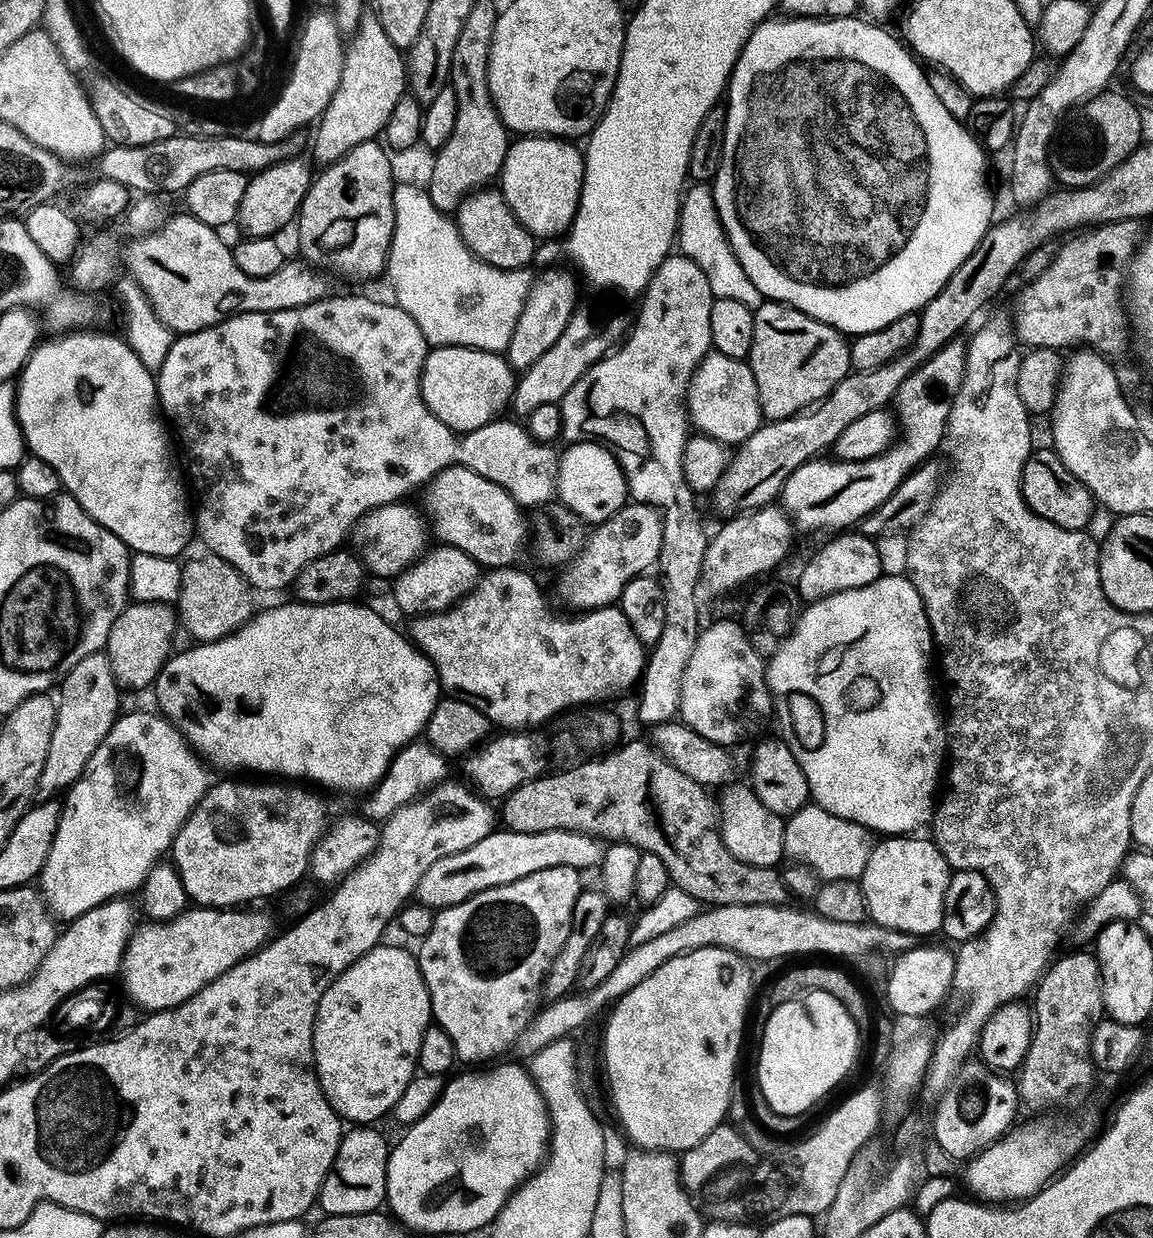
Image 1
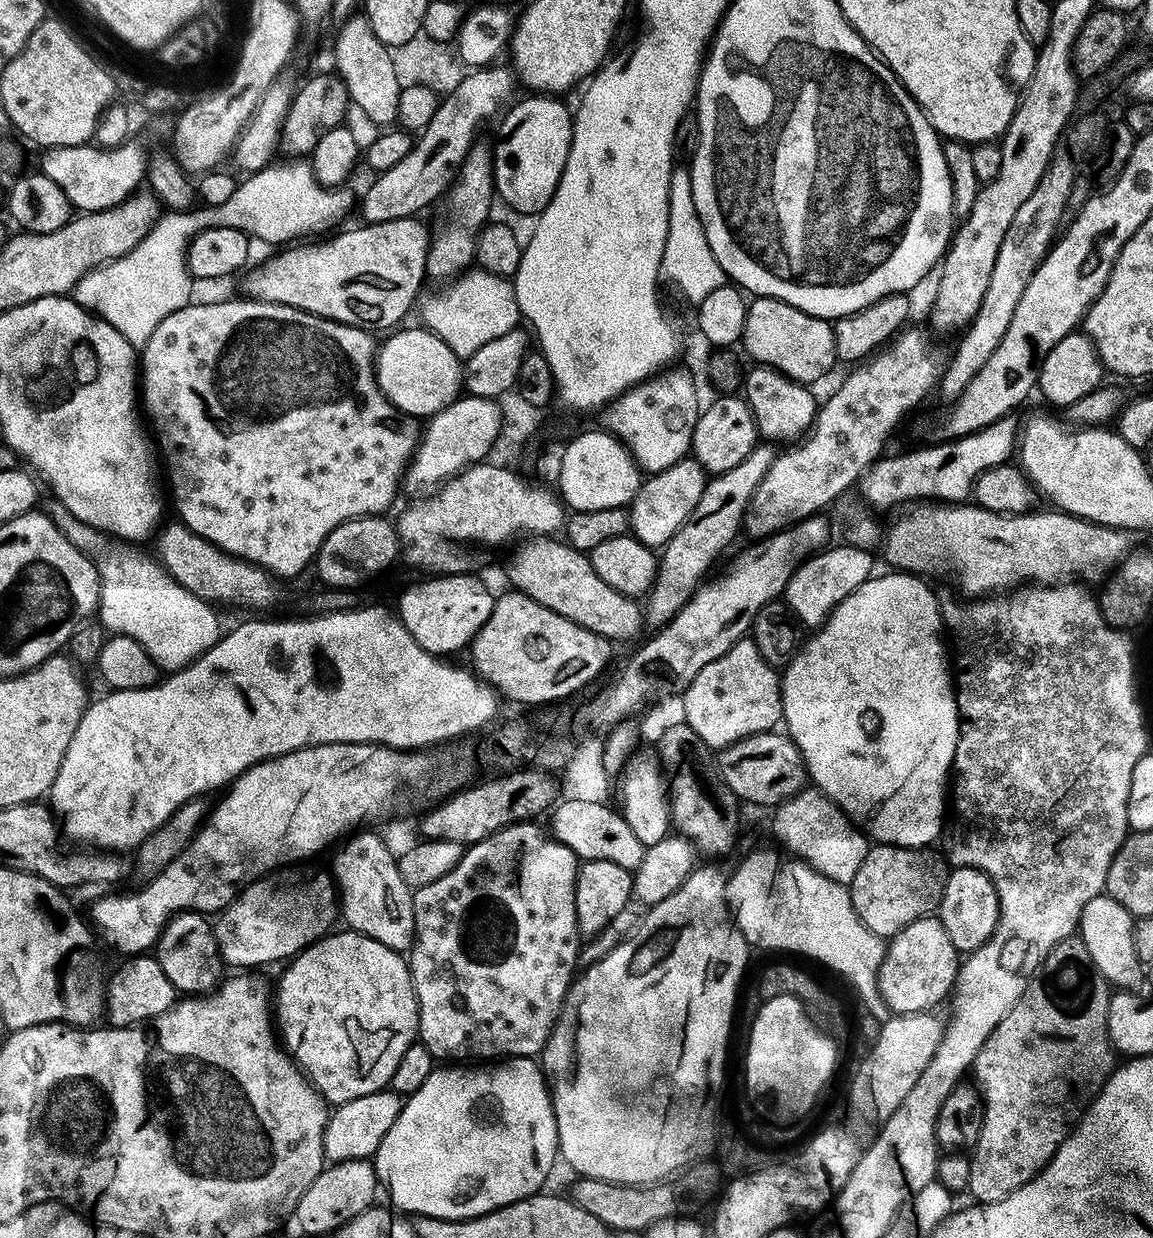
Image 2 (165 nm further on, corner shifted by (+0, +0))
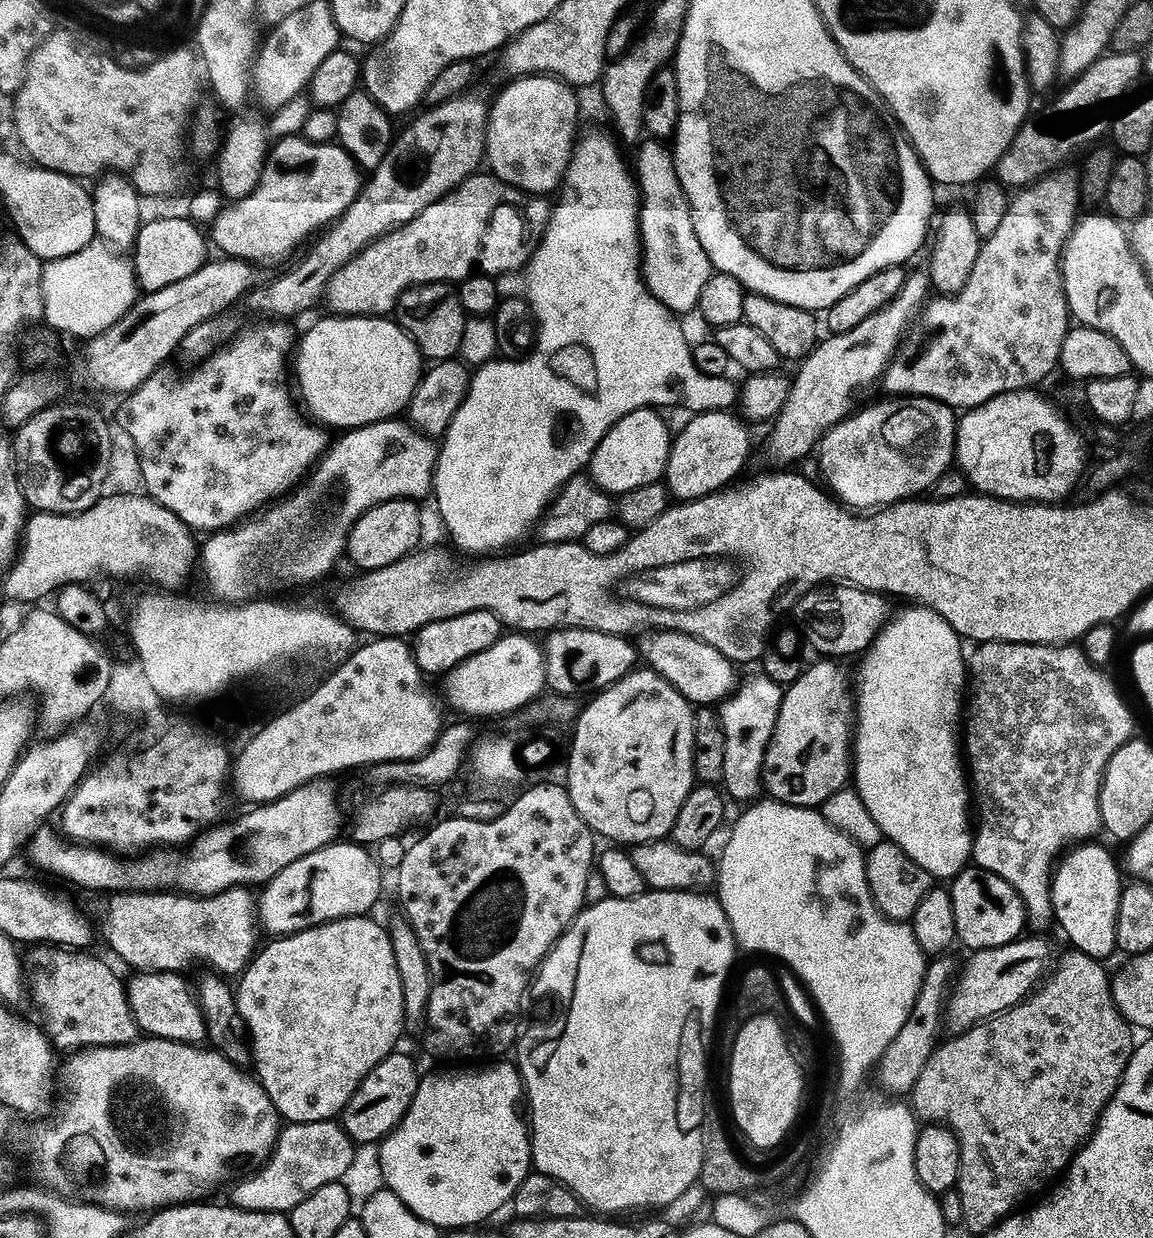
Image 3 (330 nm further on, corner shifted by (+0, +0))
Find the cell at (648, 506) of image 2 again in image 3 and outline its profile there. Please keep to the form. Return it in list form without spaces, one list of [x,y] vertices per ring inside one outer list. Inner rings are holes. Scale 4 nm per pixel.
[[[731,411],[698,412],[680,433],[673,435],[663,483],[677,501],[691,502],[731,485],[748,460],[748,432]]]

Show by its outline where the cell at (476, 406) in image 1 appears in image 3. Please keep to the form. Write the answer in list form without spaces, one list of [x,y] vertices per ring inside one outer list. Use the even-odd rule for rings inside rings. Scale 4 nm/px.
[[[327,315],[314,321],[294,348],[296,384],[307,415],[317,425],[340,428],[336,430],[399,417],[422,375],[416,343],[395,319],[388,320],[392,318]]]

